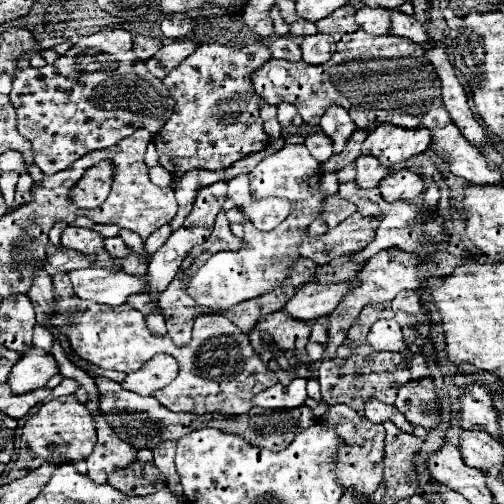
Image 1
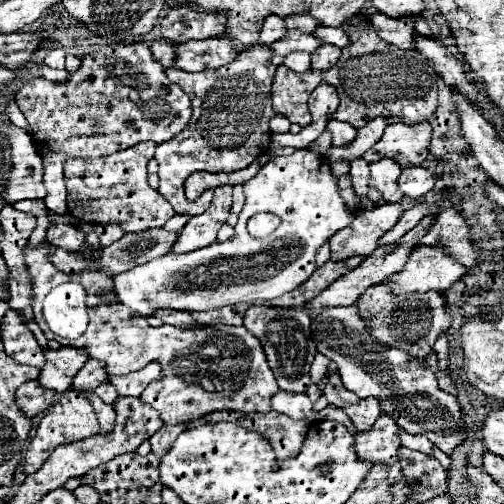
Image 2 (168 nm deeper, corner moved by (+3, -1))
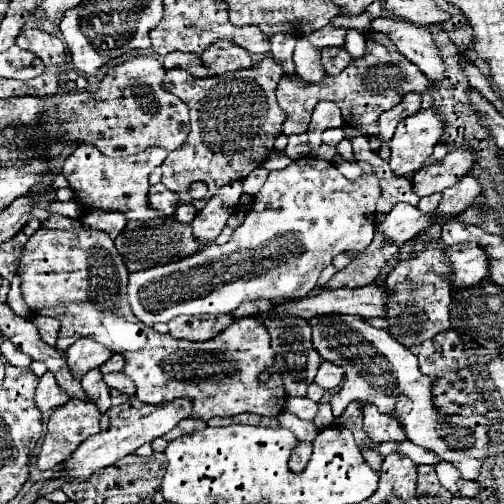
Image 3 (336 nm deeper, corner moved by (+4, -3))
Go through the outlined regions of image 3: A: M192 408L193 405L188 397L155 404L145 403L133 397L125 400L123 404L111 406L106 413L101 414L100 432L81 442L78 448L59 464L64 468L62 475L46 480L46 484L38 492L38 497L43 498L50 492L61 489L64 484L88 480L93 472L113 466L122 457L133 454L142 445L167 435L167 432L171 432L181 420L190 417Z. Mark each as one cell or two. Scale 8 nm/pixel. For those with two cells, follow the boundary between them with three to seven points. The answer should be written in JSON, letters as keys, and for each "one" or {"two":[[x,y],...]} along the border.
{"A":"one"}

